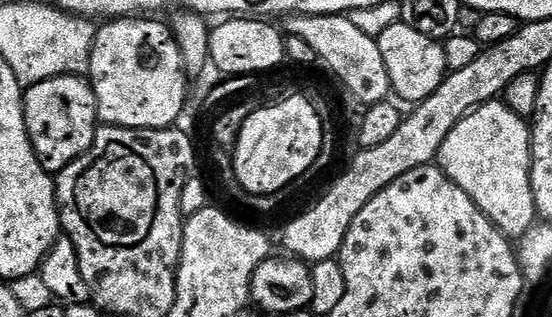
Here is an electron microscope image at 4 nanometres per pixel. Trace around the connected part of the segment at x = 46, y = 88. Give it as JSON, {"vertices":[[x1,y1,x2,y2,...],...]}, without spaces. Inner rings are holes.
{"vertices":[[65,76,42,80,38,84,27,87,23,91,24,120,23,128,30,136,30,144,47,174,57,175,76,158,81,158,92,147,98,129,98,115,96,113,96,97,91,85,83,77]]}

